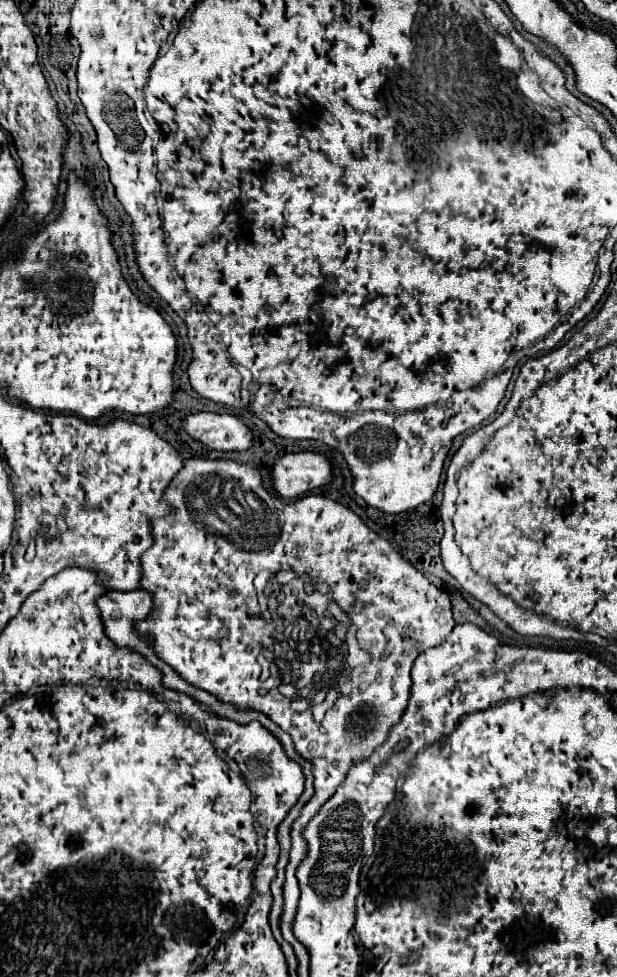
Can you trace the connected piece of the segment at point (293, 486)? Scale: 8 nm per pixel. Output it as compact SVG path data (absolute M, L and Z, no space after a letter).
M318 452L286 454L274 462L272 480L276 492L286 498L300 498L316 488L330 484L334 478L332 464Z

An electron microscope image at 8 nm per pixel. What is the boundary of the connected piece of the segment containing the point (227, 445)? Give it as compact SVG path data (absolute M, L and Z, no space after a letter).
M200 412L186 418L184 430L206 446L222 452L248 450L254 444L252 430L232 414Z

